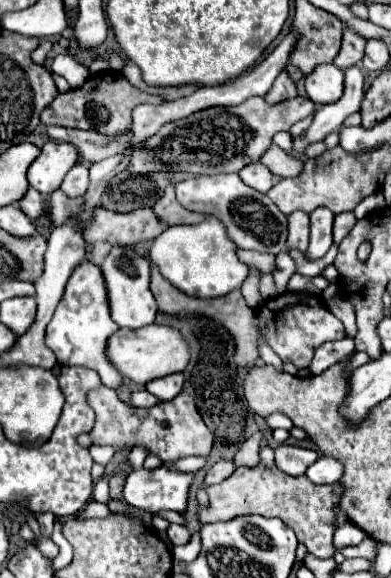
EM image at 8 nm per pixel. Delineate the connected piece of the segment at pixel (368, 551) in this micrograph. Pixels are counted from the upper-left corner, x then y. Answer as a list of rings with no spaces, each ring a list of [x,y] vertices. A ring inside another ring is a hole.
[[[366,538],[366,540],[360,542],[358,546],[344,548],[342,554],[344,554],[346,558],[366,558],[366,560],[370,560],[370,558],[374,558],[374,542],[372,542],[370,538]]]

